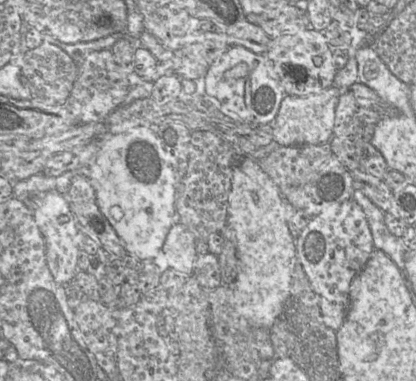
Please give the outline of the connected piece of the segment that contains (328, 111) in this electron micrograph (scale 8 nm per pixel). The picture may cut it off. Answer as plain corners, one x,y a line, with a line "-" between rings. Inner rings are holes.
332,85
315,94
285,96
271,123
273,141
278,146
317,145
329,142
333,136
335,111
342,89

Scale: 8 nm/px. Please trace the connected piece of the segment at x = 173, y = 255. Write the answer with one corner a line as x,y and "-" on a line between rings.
180,222
173,224
161,249
169,268
182,274
193,274
198,257
196,240
196,236
189,227

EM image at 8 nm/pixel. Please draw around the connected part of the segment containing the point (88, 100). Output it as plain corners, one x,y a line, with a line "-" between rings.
112,49
93,51
79,64
78,76
68,99
67,106
81,124
103,122
114,109
123,104
130,88
129,74
115,61

